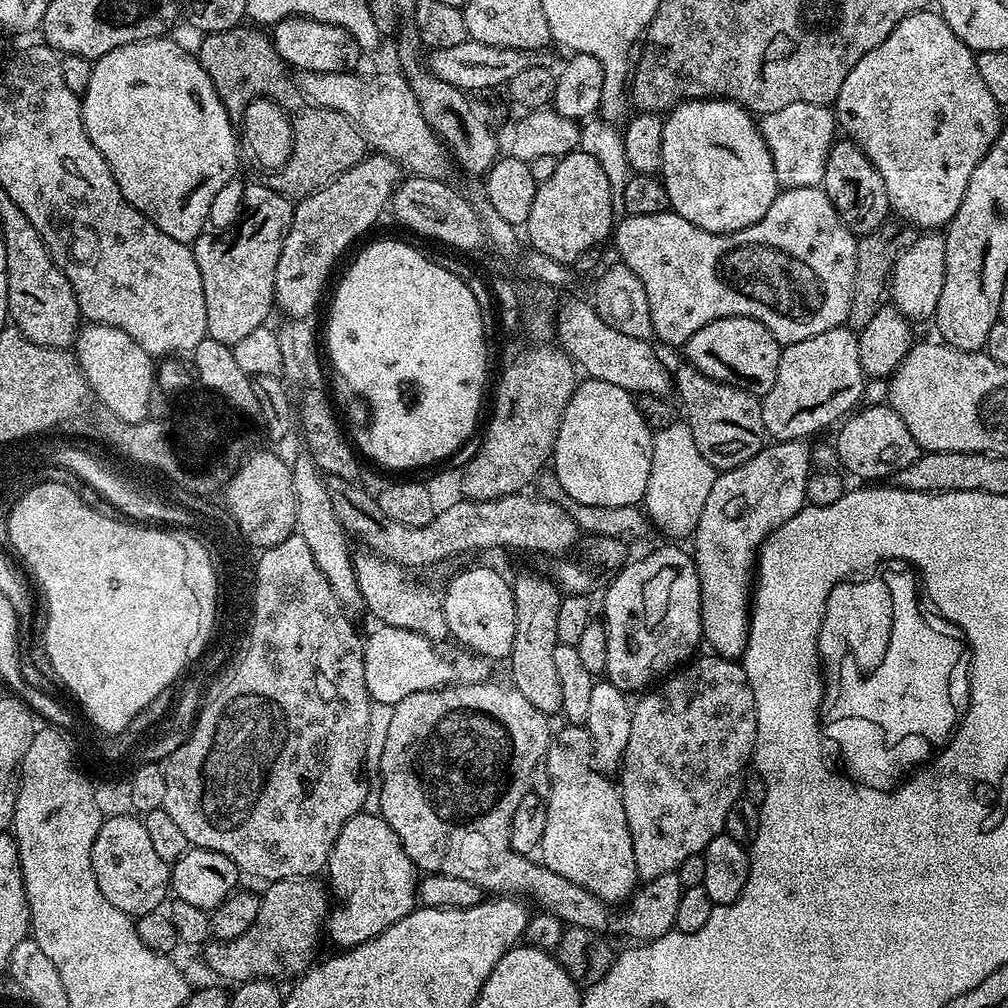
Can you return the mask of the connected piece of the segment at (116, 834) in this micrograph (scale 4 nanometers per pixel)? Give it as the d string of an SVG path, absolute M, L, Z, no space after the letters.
M136 814L112 816L103 821L94 838L92 869L102 894L118 910L133 918L157 911L170 896L170 865L158 858L150 837L146 834L143 819Z

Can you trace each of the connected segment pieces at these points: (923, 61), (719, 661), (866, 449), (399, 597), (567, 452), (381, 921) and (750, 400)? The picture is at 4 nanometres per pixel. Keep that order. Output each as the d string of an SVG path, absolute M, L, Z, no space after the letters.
M936 10L915 12L898 26L874 50L870 50L846 74L842 90L834 101L836 123L870 158L878 170L888 195L888 206L903 223L917 230L940 230L954 218L970 174L982 162L986 150L1000 133L1001 105L994 102L994 94L986 90L982 74L978 74L976 57L946 26L944 17Z
M715 654L707 655L697 655L687 666L681 667L675 674L669 675L660 684L665 683L661 688L656 686L651 690L645 691L640 696L642 697L641 700L638 702L635 701L632 710L630 742L626 742L626 750L622 757L622 769L624 768L624 773L621 774L620 780L618 779L618 787L620 797L626 806L626 822L630 826L630 834L634 842L636 874L644 882L658 878L667 872L676 872L680 864L686 862L686 858L701 855L705 846L713 838L724 832L724 823L730 814L730 810L738 803L742 793L745 791L746 777L749 775L749 773L747 774L748 768L750 772L750 765L754 760L754 753L756 751L756 707L754 706L754 694L750 690L748 679L744 673L743 663L737 662L736 660L727 660L724 656Z
M890 406L884 408L864 408L853 411L839 425L840 433L834 437L838 450L840 468L849 477L857 476L860 482L884 482L895 477L898 470L910 466L922 455L922 450L914 442L910 430L906 430L906 422L898 418L898 414Z
M364 550L361 556L357 555L354 567L360 587L359 599L364 599L365 606L377 616L380 624L393 624L411 632L420 632L433 642L440 642L443 636L449 635L441 593L423 584L415 571L371 550Z
M591 378L577 383L574 394L562 414L556 445L552 451L551 467L556 467L556 480L569 496L569 501L599 508L626 508L641 503L650 478L653 429L642 418L633 393L622 386Z
M362 810L344 823L328 856L327 876L331 895L335 899L337 896L340 904L333 903L329 907L326 936L340 950L356 948L382 935L394 922L411 914L418 904L416 863L406 854L398 834L390 830L379 814L372 815Z
M681 364L681 368L674 372L674 392L680 395L682 416L693 434L698 453L720 472L728 472L731 468L742 466L742 462L754 458L754 454L758 454L766 446L761 397L741 388L711 380L693 364Z

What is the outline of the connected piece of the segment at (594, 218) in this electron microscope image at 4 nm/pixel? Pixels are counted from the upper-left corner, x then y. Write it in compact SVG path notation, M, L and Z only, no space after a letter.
M577 150L567 152L556 162L554 174L536 185L534 206L526 225L526 240L531 247L550 258L571 262L584 251L597 247L599 240L609 239L614 228L612 220L611 184L590 154Z

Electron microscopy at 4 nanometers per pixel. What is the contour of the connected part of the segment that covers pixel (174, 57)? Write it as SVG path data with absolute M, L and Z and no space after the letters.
M168 39L139 40L118 46L93 63L90 86L82 93L84 125L90 142L106 158L126 202L154 222L158 230L170 234L170 238L191 245L205 235L204 223L212 212L212 203L236 172L238 132L199 59Z

